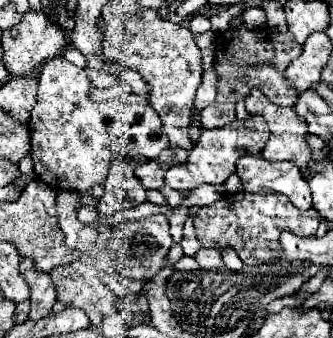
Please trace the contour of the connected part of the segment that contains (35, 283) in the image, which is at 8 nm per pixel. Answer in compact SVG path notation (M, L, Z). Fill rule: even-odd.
M21 259L19 271L31 289L29 319L43 319L45 315L49 315L51 307L55 305L55 289L51 285L51 277L49 277L49 273L41 273L41 271L33 269L31 259Z

